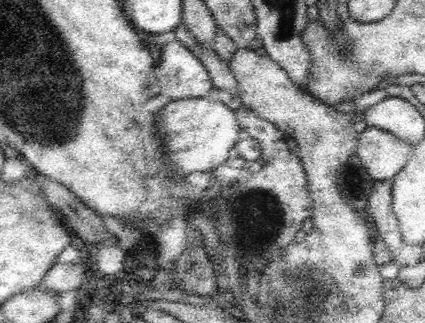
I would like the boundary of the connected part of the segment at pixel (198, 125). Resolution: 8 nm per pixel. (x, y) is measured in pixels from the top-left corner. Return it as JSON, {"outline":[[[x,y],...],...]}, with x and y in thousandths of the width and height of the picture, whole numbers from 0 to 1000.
{"outline":[[[487,297],[402,310],[388,334],[379,334],[374,353],[398,502],[426,545],[445,545],[449,533],[487,533],[520,514],[539,489],[539,464],[558,452],[562,415],[572,409],[553,341],[539,322],[492,310]]]}

